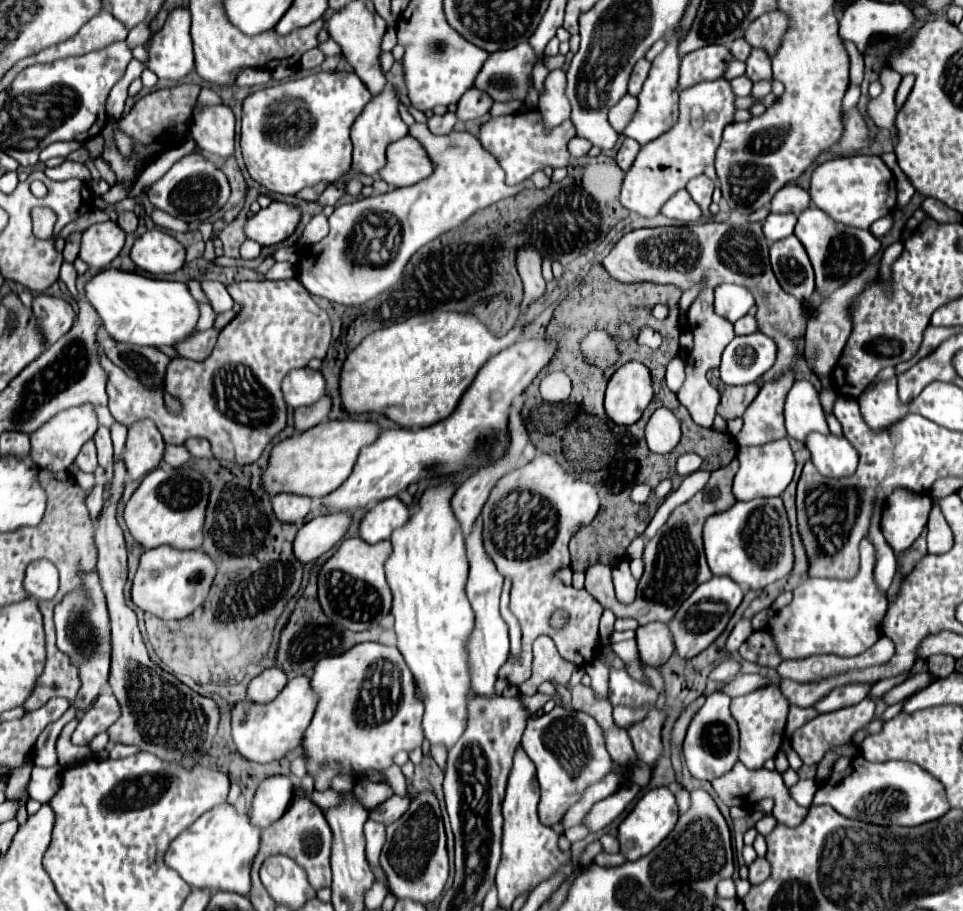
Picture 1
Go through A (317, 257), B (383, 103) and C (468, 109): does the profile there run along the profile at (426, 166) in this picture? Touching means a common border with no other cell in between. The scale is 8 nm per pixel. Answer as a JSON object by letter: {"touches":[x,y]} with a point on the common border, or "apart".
{"A":{"touches":[429,158]},"B":{"touches":[386,150]},"C":"apart"}

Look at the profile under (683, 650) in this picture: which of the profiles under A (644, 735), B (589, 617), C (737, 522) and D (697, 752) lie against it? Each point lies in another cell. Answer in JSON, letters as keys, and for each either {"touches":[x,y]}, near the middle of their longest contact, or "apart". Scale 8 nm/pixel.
{"A":"apart","B":"apart","C":{"touches":[732,579]},"D":"apart"}

